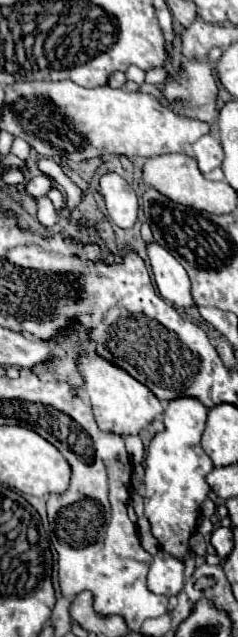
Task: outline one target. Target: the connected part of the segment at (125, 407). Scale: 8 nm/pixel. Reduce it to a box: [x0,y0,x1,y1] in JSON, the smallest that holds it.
[76,354,164,434]

